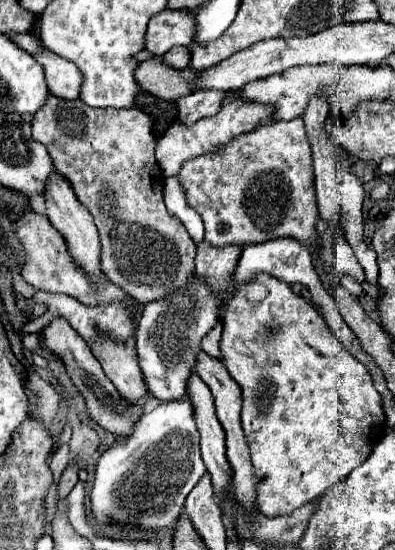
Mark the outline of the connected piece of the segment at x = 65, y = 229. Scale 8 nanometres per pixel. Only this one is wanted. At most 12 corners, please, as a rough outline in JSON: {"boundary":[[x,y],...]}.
{"boundary":[[60,173],[44,187],[46,215],[74,261],[102,285],[100,237]]}

